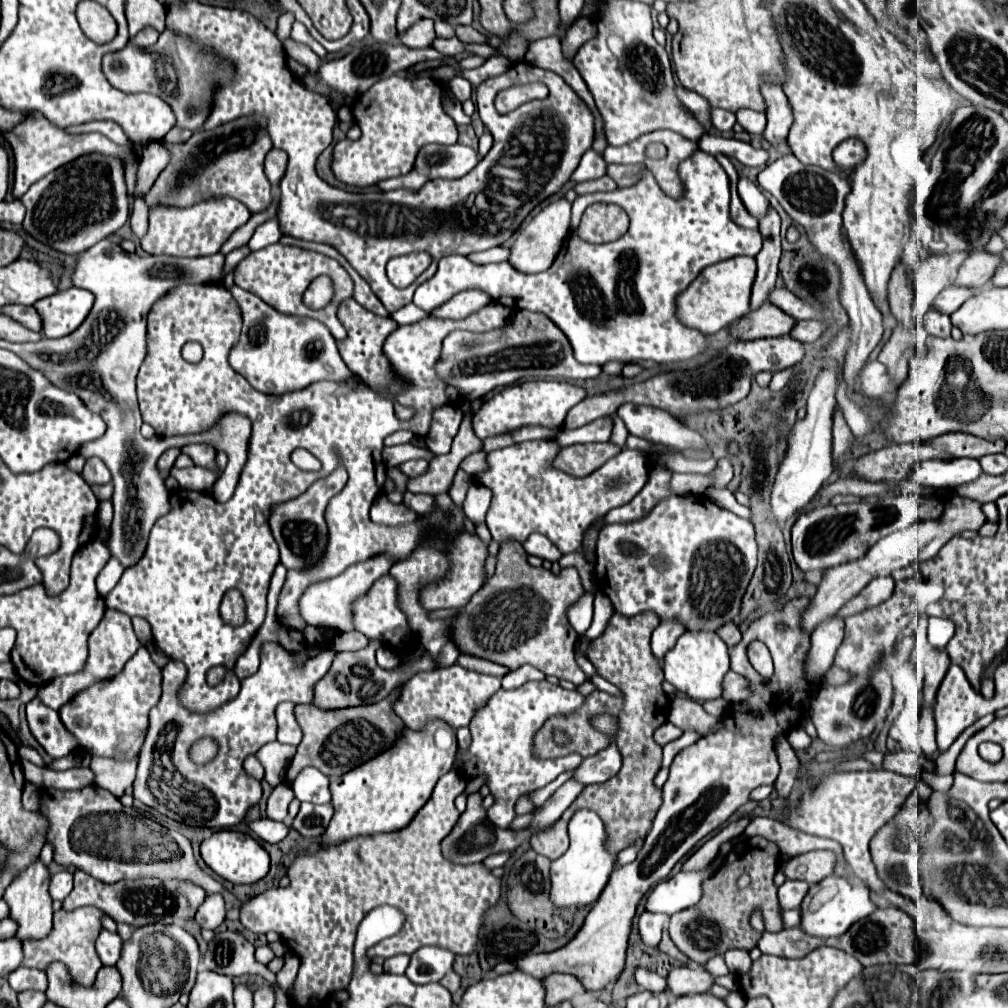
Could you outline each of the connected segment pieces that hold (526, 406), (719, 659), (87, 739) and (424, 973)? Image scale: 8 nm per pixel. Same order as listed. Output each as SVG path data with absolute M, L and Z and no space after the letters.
M532 380L508 386L494 394L490 400L484 400L480 410L474 414L474 432L480 438L500 436L506 432L520 430L524 426L544 426L544 428L562 428L564 418L572 406L586 398L586 390L568 382L556 380Z
M684 632L672 650L666 652L664 662L664 676L670 684L678 688L688 698L694 698L698 702L714 700L722 696L722 678L730 670L730 658L728 658L728 646L716 632Z
M140 646L116 678L96 682L66 702L60 708L60 718L86 752L112 758L136 758L148 730L148 712L160 700L160 684L162 670L152 662L150 652Z
M424 946L410 956L410 966L406 968L406 976L410 982L428 984L438 982L448 970L452 970L454 954L444 948Z

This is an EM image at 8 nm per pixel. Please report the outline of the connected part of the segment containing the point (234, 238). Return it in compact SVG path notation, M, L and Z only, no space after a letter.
M274 198L274 202L272 202L272 206L268 206L268 210L264 210L264 212L260 212L260 214L254 214L244 226L240 226L224 244L222 244L222 248L220 248L220 254L228 254L228 252L232 252L234 248L240 248L240 246L246 246L248 244L248 240L252 238L252 234L254 234L254 230L256 230L256 226L260 226L262 222L266 222L266 220L270 220L270 218L274 218L276 216L276 208L278 208L278 198Z

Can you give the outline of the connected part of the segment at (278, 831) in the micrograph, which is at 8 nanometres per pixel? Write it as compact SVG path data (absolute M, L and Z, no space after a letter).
M260 818L260 820L254 820L250 822L250 828L264 840L264 842L270 842L270 844L276 844L280 840L286 838L288 834L288 824L284 822L276 822L276 820L270 820L270 818Z

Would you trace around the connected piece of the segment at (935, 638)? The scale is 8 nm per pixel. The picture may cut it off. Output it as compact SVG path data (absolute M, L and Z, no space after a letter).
M930 618L928 622L928 640L934 648L944 648L954 634L954 624L948 618Z

